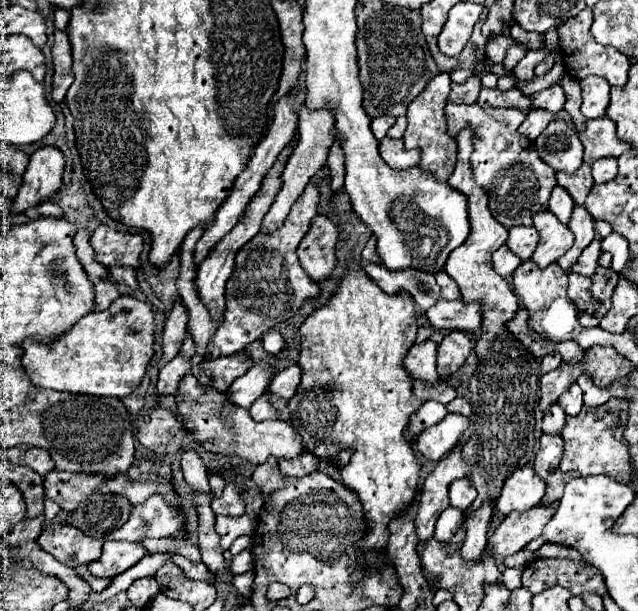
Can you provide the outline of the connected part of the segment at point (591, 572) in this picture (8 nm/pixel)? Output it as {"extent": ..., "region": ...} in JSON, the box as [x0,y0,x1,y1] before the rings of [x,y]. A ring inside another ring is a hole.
{"extent":[523,557,605,595],"region":[[[565,557],[553,559],[535,559],[523,571],[523,587],[529,589],[533,595],[563,585],[573,595],[583,595],[593,591],[597,595],[605,595],[605,579],[599,569],[585,561],[573,561]]]}

